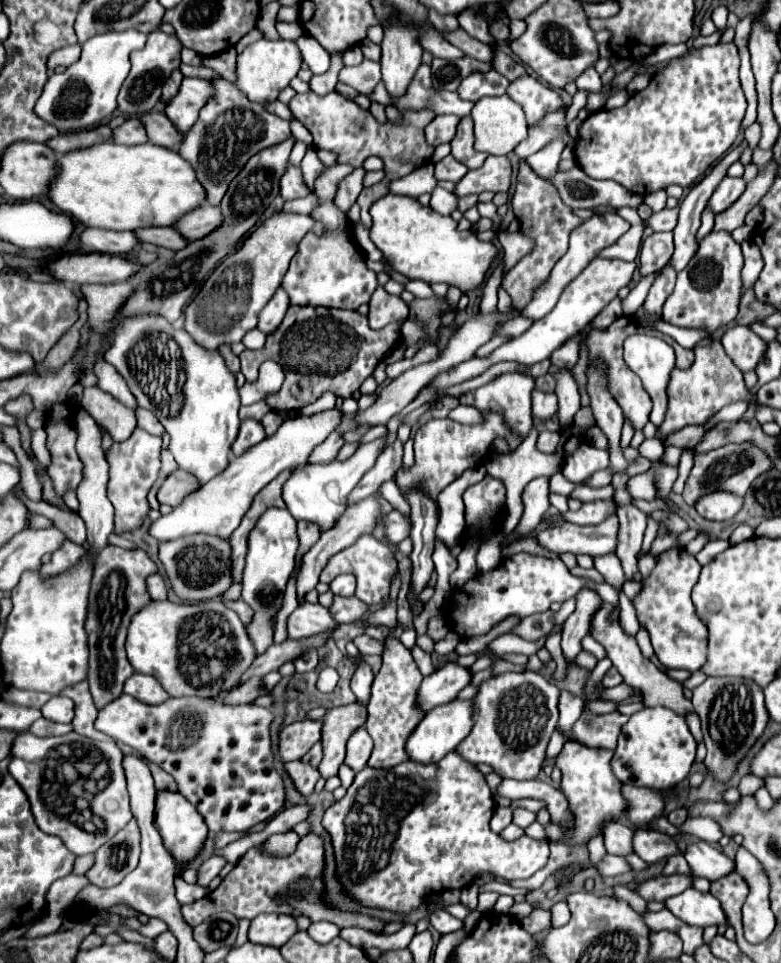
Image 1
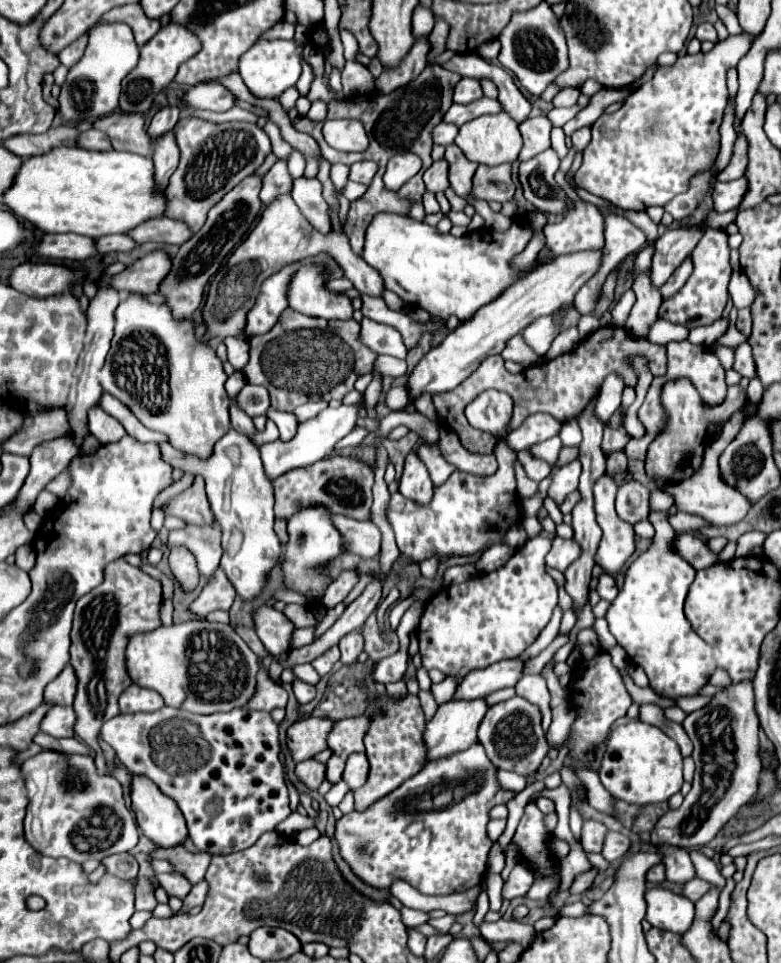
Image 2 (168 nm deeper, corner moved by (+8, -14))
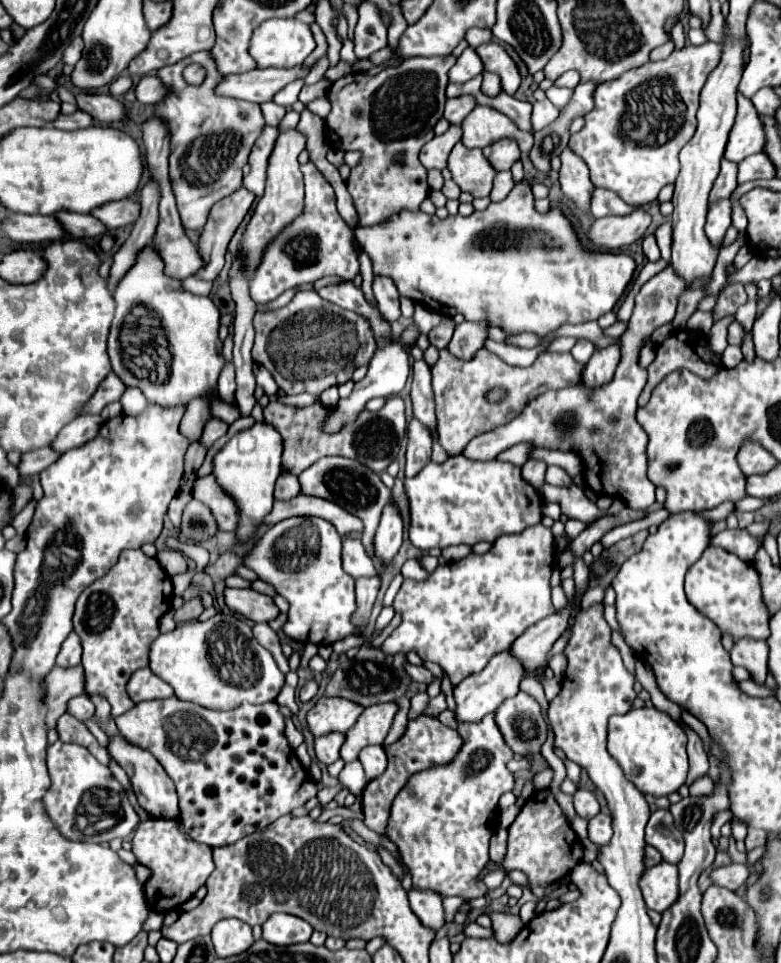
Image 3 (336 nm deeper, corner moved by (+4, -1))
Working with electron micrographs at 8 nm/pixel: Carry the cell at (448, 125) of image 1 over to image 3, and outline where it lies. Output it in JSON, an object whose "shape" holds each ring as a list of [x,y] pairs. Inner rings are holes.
{"shape":[[[460,95],[460,97],[448,99],[448,101],[446,101],[446,109],[444,109],[444,117],[446,117],[450,123],[458,125],[458,123],[462,123],[462,121],[466,119],[466,115],[468,115],[476,105],[478,105],[478,103],[476,103],[474,95]]]}

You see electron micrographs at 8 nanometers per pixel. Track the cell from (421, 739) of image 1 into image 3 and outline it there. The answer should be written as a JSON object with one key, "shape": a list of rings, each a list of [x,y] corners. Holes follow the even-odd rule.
{"shape":[[[504,649],[496,653],[488,665],[480,673],[468,675],[462,683],[454,687],[454,697],[456,697],[456,717],[458,721],[482,721],[488,713],[494,713],[504,699],[514,697],[520,691],[520,683],[526,677],[526,669],[522,667],[520,659],[516,659],[510,649]]]}

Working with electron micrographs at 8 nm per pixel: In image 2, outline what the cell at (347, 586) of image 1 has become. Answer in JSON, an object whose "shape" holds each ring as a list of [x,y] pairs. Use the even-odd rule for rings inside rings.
{"shape":[[[344,570],[320,596],[320,602],[324,608],[334,608],[336,604],[344,602],[344,598],[350,594],[350,590],[358,584],[358,572],[356,570]]]}

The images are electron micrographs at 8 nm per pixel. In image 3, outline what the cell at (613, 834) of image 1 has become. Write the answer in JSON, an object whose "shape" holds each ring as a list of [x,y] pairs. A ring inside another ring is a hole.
{"shape":[[[578,789],[574,793],[574,809],[576,809],[576,813],[580,817],[590,819],[590,817],[594,817],[600,811],[600,805],[598,805],[598,801],[596,801],[596,797],[594,797],[592,791]]]}

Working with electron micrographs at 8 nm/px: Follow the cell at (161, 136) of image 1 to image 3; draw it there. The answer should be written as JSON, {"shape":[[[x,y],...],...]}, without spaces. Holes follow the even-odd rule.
{"shape":[[[76,93],[78,109],[86,111],[90,117],[94,117],[98,123],[112,123],[126,117],[124,105],[114,99],[112,95],[102,93]]]}

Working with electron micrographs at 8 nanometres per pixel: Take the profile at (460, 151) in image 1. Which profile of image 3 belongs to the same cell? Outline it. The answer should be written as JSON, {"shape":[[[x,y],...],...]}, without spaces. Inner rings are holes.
{"shape":[[[462,143],[454,145],[448,157],[448,169],[456,185],[472,197],[488,197],[494,175],[498,173],[482,155],[482,149],[468,149]]]}

